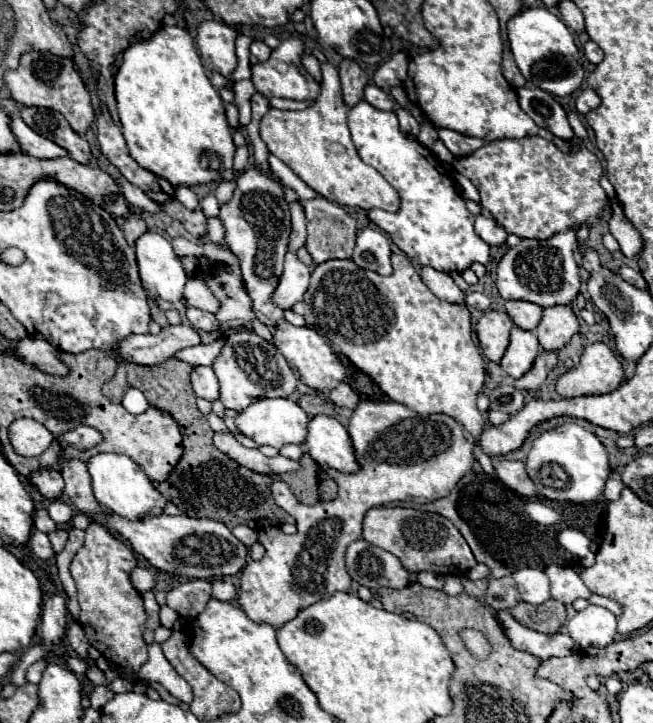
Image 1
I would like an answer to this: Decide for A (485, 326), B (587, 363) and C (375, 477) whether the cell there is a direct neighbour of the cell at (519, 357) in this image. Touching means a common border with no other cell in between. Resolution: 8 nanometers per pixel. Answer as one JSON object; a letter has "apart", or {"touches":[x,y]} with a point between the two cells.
{"A":{"touches":[507,345]},"B":"apart","C":"apart"}

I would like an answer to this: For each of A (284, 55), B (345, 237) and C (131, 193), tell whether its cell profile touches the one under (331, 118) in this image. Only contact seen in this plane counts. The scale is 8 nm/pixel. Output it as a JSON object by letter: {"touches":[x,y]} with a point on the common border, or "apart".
{"A":{"touches":[319,92]},"B":{"touches":[334,202]},"C":"apart"}

